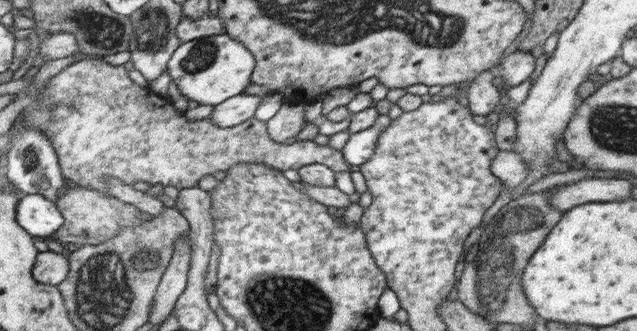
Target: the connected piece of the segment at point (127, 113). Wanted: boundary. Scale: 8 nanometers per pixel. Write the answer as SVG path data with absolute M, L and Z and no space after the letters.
M92 57L90 59L84 59L82 61L78 61L71 65L70 67L61 71L56 77L53 77L48 83L48 99L44 103L36 102L35 105L28 108L27 115L27 123L34 128L39 128L42 132L48 135L54 150L59 155L59 161L61 163L62 172L65 178L70 180L71 182L75 182L78 186L82 187L90 187L90 189L98 189L98 191L106 193L106 195L112 196L112 192L110 192L110 186L108 186L109 178L118 179L122 181L124 184L135 185L135 186L147 186L152 184L162 184L173 185L178 188L180 191L184 188L191 188L198 186L198 182L208 175L213 175L218 171L228 172L233 166L239 165L240 163L258 163L258 164L266 164L280 172L284 172L286 170L296 170L297 172L303 167L312 165L314 163L320 163L326 165L328 169L330 169L333 173L339 173L340 171L349 172L349 167L342 159L342 155L338 150L332 150L328 148L328 145L318 145L318 143L314 143L314 141L297 141L292 145L285 145L277 143L270 138L268 132L268 125L264 121L260 121L260 119L248 119L248 121L244 121L244 123L236 125L235 127L222 128L218 125L215 125L210 119L200 121L199 123L193 123L192 121L188 121L186 117L184 117L181 113L177 113L176 115L172 115L170 119L166 119L162 121L160 118L155 118L158 111L162 109L162 107L166 107L166 105L172 105L169 97L157 94L152 91L150 87L140 87L130 79L130 75L128 75L130 65L119 65L114 66L110 65L110 63L106 63L102 57Z

